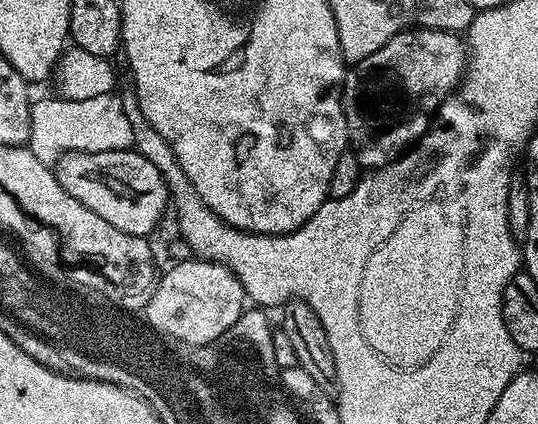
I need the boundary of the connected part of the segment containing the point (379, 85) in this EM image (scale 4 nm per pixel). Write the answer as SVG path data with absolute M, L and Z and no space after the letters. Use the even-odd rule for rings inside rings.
M417 27L394 35L374 55L355 62L342 82L346 137L358 163L365 170L381 169L397 157L403 157L428 132L434 114L460 84L466 68L466 45L461 34L441 29Z

